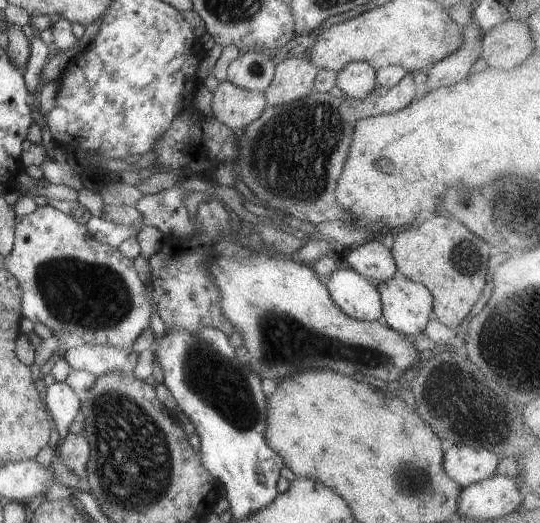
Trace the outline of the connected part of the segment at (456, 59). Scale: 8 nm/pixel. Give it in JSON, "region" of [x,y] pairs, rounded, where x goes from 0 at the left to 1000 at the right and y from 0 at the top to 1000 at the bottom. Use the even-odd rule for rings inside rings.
{"region":[[[883,40],[857,55],[857,88],[789,134],[787,182],[817,166],[846,161],[872,141],[872,128],[893,105],[893,75],[898,65]]]}

